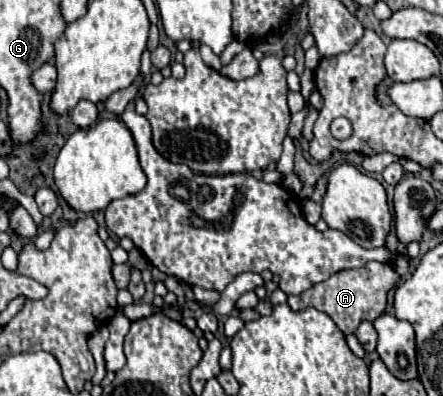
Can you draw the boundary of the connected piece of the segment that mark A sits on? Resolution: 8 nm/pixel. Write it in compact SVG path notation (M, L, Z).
M370 261L360 269L350 269L350 271L340 271L336 275L332 275L330 279L310 287L308 291L304 291L302 295L290 295L288 297L288 305L292 311L302 311L308 307L314 307L322 313L328 313L332 317L332 321L338 325L338 329L344 335L350 335L358 329L358 325L368 319L374 321L378 315L384 313L386 307L386 295L388 291L398 283L400 275L396 273L392 263L378 263L378 261Z

